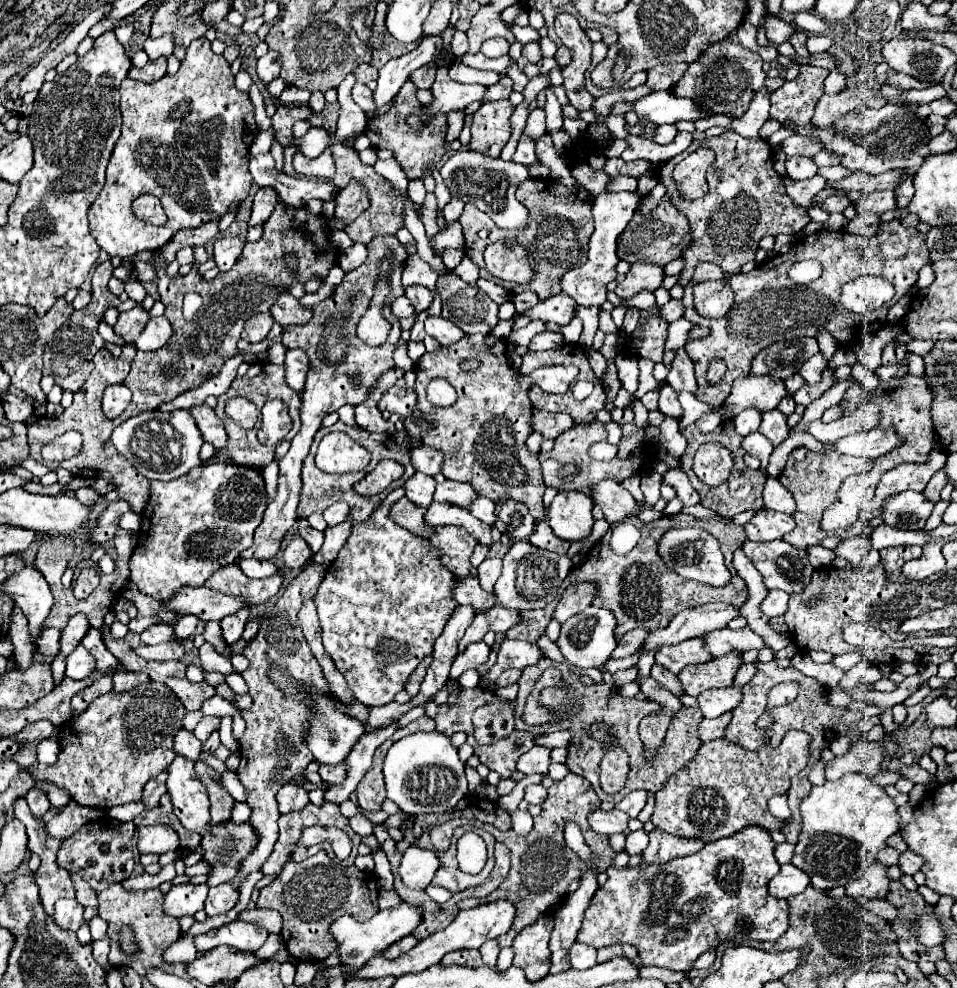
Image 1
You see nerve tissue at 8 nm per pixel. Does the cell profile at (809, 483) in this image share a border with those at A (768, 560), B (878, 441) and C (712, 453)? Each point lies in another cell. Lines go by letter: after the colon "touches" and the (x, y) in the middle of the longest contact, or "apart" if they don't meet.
A: touches (792, 545)
B: touches (834, 448)
C: apart

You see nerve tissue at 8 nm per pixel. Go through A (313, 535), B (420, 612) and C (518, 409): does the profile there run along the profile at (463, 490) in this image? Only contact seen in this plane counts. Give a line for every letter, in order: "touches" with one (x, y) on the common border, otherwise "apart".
A: apart
B: apart
C: touches (467, 482)

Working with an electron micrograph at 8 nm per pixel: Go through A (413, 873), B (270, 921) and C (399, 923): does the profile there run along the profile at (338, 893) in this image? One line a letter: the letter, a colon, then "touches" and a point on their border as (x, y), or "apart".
A: apart
B: touches (278, 913)
C: touches (354, 919)

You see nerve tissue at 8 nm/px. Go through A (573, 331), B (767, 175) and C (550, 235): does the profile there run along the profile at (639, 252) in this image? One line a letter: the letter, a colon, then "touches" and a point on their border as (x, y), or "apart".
A: apart
B: touches (686, 219)
C: apart

